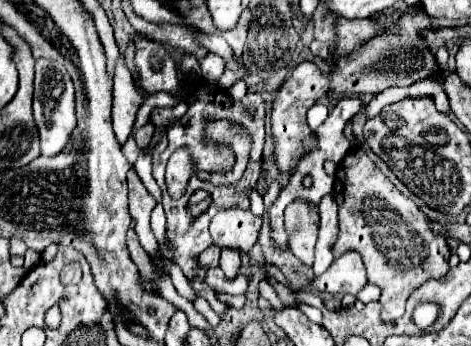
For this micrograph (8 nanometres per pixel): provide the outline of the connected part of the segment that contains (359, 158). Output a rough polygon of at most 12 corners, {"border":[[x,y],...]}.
{"border":[[363,148],[339,162],[333,256],[359,252],[381,320],[447,274],[427,216]]}

